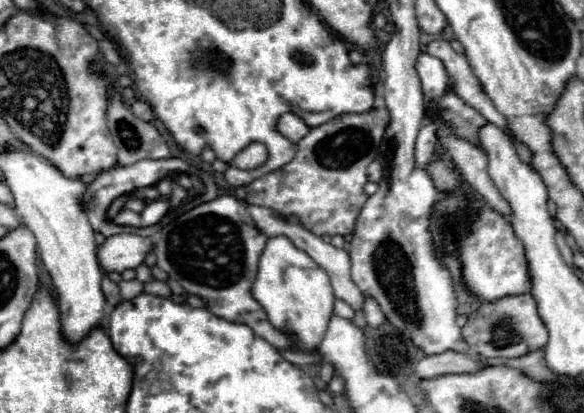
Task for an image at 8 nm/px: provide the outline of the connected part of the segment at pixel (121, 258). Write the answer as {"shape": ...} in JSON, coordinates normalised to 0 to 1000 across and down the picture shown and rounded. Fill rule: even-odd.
{"shape":[[[197,567],[187,571],[170,600],[166,625],[176,659],[211,659],[221,649],[235,649],[245,639],[248,620],[262,605],[259,576],[245,576],[235,567]]]}

